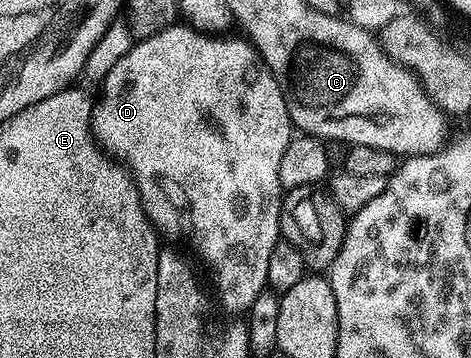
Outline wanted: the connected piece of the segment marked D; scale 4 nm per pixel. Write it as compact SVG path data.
M176 25L166 27L161 33L150 35L147 39L138 40L131 46L129 53L125 53L125 57L121 57L121 61L117 61L117 65L113 65L113 69L109 69L107 76L101 80L103 92L100 93L99 99L97 95L91 109L91 131L94 132L100 147L108 155L118 159L135 178L135 184L143 202L143 212L155 226L156 232L164 236L165 234L184 235L199 250L200 257L211 266L211 275L215 278L214 294L218 302L222 306L224 303L228 307L226 308L228 312L243 313L253 305L253 301L257 301L257 297L267 287L269 253L273 253L273 245L281 241L279 218L283 208L285 189L281 185L279 174L281 157L285 157L285 149L289 149L293 138L293 124L278 81L250 42L243 37L217 38L221 37L198 31L190 25Z

